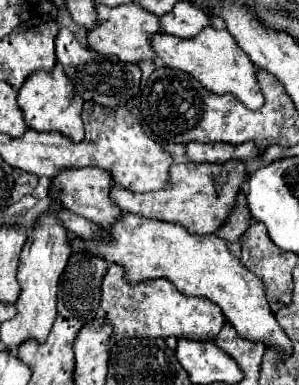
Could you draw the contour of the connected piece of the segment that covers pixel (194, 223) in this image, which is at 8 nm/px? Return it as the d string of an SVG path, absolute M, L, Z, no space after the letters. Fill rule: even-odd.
M228 161L222 165L216 163L180 163L170 167L170 187L154 191L154 193L132 193L118 185L112 185L110 199L122 213L134 213L148 219L160 219L168 223L178 223L184 229L192 231L192 235L206 235L216 231L224 221L226 215L234 209L236 193L246 179L244 163Z

